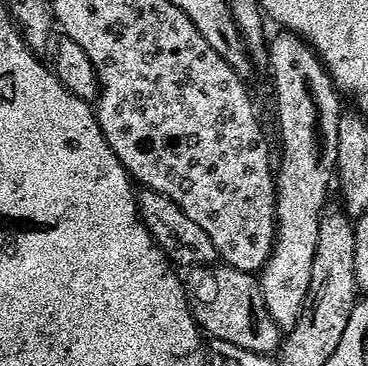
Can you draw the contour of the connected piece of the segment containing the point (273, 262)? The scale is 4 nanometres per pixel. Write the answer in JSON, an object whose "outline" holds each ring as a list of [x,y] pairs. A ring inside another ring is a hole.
{"outline":[[[287,30],[277,31],[277,36],[267,41],[266,69],[272,75],[272,96],[276,99],[276,124],[280,127],[280,164],[275,165],[276,181],[276,236],[272,239],[272,252],[258,273],[262,298],[270,318],[276,320],[281,330],[294,326],[304,305],[310,286],[310,266],[314,260],[314,246],[318,246],[320,211],[328,197],[328,187],[334,184],[336,151],[338,150],[338,122],[342,115],[341,97],[334,89],[316,51],[301,36]]]}

